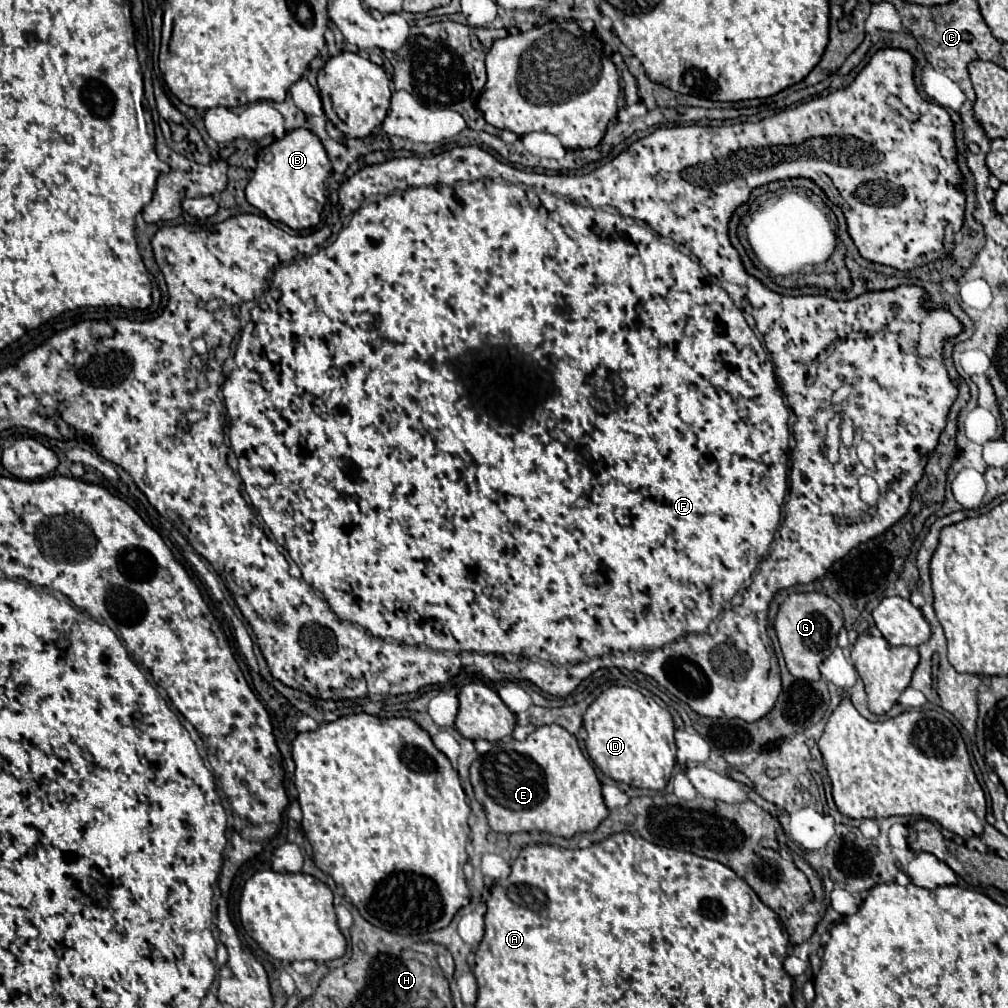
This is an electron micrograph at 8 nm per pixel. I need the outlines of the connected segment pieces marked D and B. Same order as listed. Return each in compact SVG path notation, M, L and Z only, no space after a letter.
M614 685L588 707L584 713L584 729L588 733L586 751L604 775L652 791L662 791L668 785L676 765L674 721L656 701L630 687Z
M294 129L284 139L274 141L258 153L258 165L246 187L246 199L270 221L286 223L302 231L320 223L320 213L328 197L326 179L332 173L322 141L308 129Z

